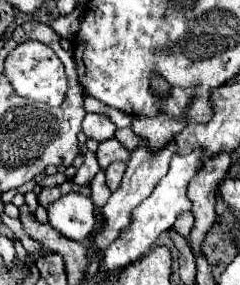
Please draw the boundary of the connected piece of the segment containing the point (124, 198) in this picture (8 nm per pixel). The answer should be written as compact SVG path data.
M170 142L170 146L166 146L166 148L162 148L162 152L150 152L146 146L138 146L138 148L132 152L132 158L130 158L130 162L128 162L128 168L126 168L126 174L124 174L124 178L122 178L120 188L118 188L116 192L112 192L108 204L102 208L102 226L90 236L90 242L92 242L90 246L92 246L92 250L104 254L106 248L108 248L116 238L120 238L120 234L122 234L122 232L130 226L130 222L132 222L132 212L134 212L134 208L136 208L142 200L146 200L146 196L150 196L150 192L154 190L154 186L158 184L158 180L166 174L166 168L168 168L174 152L176 152L174 142Z

